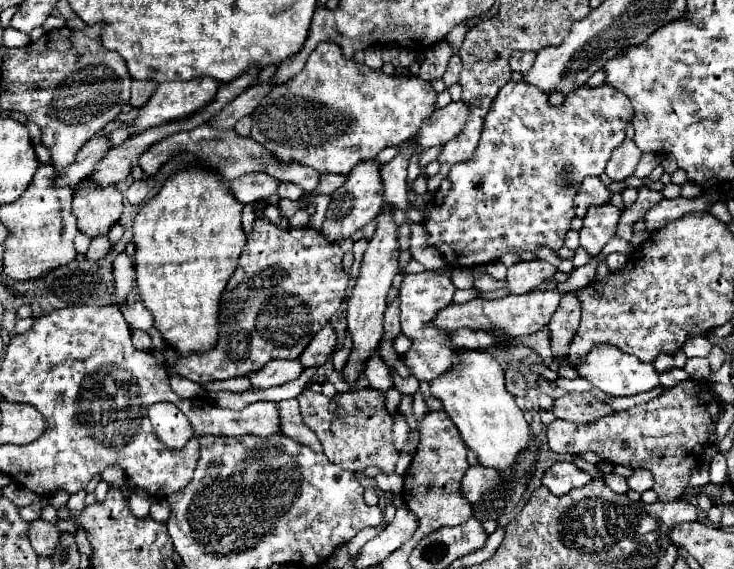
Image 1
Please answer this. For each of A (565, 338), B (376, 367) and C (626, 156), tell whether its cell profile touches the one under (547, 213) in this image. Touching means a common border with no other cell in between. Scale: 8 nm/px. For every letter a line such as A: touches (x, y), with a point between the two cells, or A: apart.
A: apart
B: apart
C: touches (611, 154)

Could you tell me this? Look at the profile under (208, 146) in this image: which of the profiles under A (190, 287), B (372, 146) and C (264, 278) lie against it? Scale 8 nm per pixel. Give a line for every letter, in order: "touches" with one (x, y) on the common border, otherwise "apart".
A: touches (211, 170)
B: touches (281, 161)
C: apart

